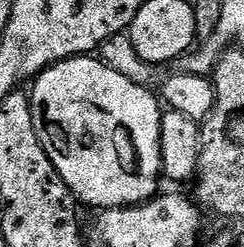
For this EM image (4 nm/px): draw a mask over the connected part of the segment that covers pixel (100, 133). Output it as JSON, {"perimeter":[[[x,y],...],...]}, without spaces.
{"perimeter":[[[76,57],[54,63],[39,72],[30,87],[29,98],[37,137],[76,200],[79,198],[87,207],[106,209],[133,207],[155,198],[163,175],[163,111],[156,92],[154,95],[144,84],[129,81],[129,77],[117,73],[117,69],[109,69],[109,65],[99,57]]]}

